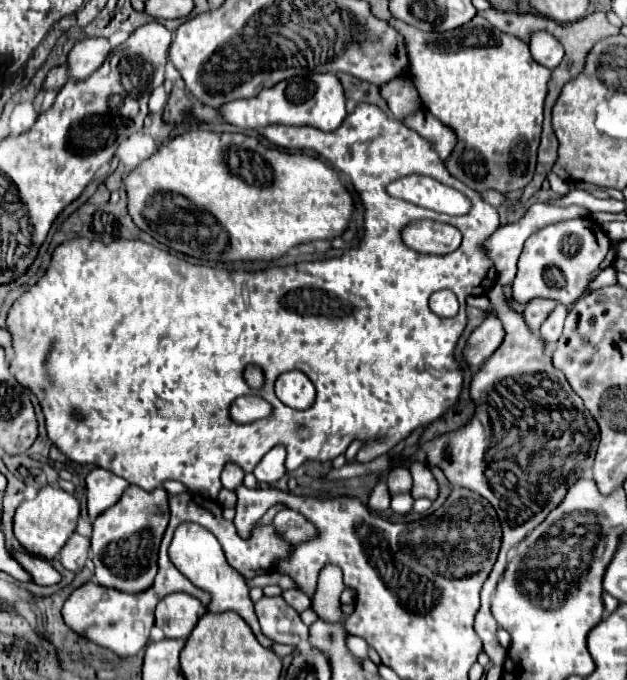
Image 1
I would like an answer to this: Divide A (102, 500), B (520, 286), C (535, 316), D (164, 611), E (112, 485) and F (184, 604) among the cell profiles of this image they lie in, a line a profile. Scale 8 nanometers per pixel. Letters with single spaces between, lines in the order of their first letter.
A E
B
C
D F

